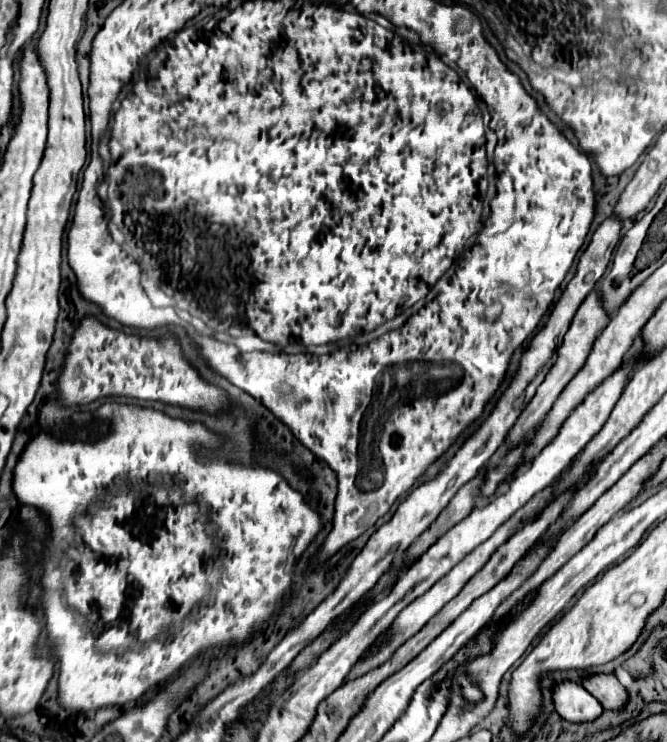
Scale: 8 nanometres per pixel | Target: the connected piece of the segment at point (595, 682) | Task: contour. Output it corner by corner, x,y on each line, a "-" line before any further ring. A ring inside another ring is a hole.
597,674
583,680
587,692
591,692
605,710
621,710
627,700
629,692
613,674

